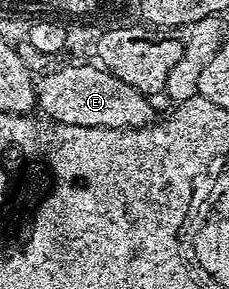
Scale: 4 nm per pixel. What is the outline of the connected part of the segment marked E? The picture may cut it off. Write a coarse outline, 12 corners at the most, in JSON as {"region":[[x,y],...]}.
{"region":[[95,62],[36,83],[62,125],[139,127],[153,100]]}

